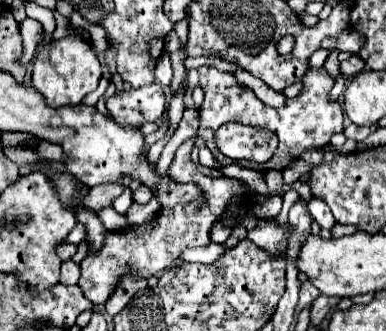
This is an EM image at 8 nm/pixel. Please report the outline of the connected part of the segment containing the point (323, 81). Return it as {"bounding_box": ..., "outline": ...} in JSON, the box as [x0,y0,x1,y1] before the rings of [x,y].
{"bounding_box":[199,66,343,170],"outline":[[[201,66],[199,68],[199,86],[205,92],[205,102],[201,106],[199,136],[205,140],[205,146],[213,152],[215,160],[225,166],[229,162],[225,156],[219,154],[219,150],[215,146],[215,130],[227,122],[243,122],[243,124],[251,124],[251,126],[263,126],[263,128],[275,132],[279,138],[275,154],[263,164],[265,170],[283,170],[293,160],[301,158],[301,154],[305,150],[325,146],[335,132],[343,130],[343,110],[341,110],[339,102],[329,102],[329,92],[333,88],[333,80],[321,68],[313,68],[303,78],[303,84],[305,84],[305,90],[301,96],[297,96],[297,100],[289,100],[287,106],[283,106],[283,108],[271,108],[271,106],[263,104],[261,100],[257,100],[257,96],[249,88],[237,84],[231,74],[209,68],[209,66]]]}

